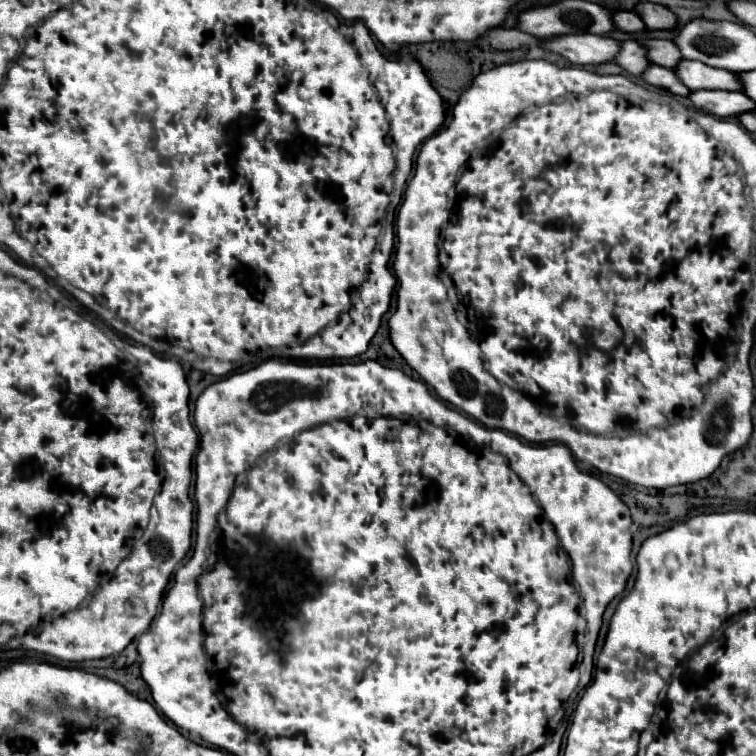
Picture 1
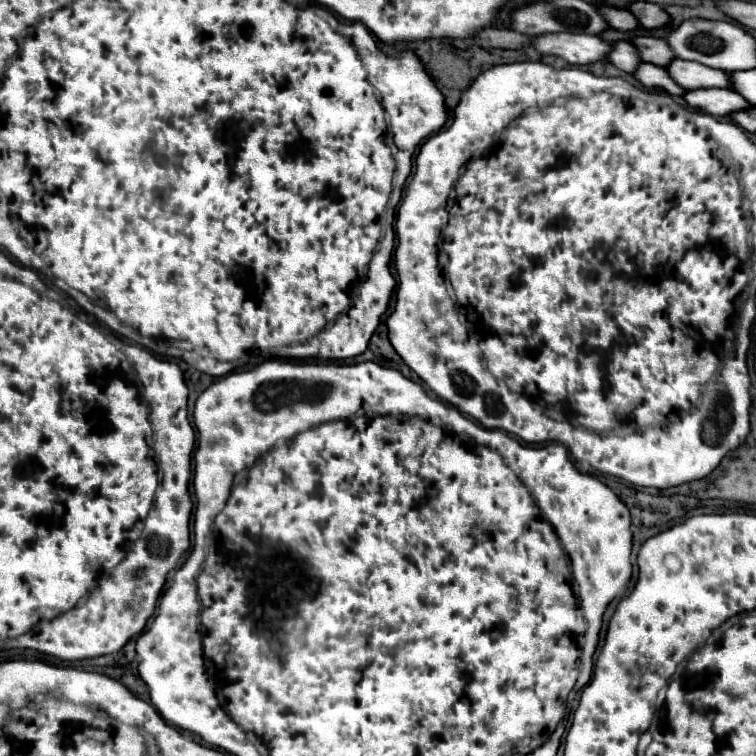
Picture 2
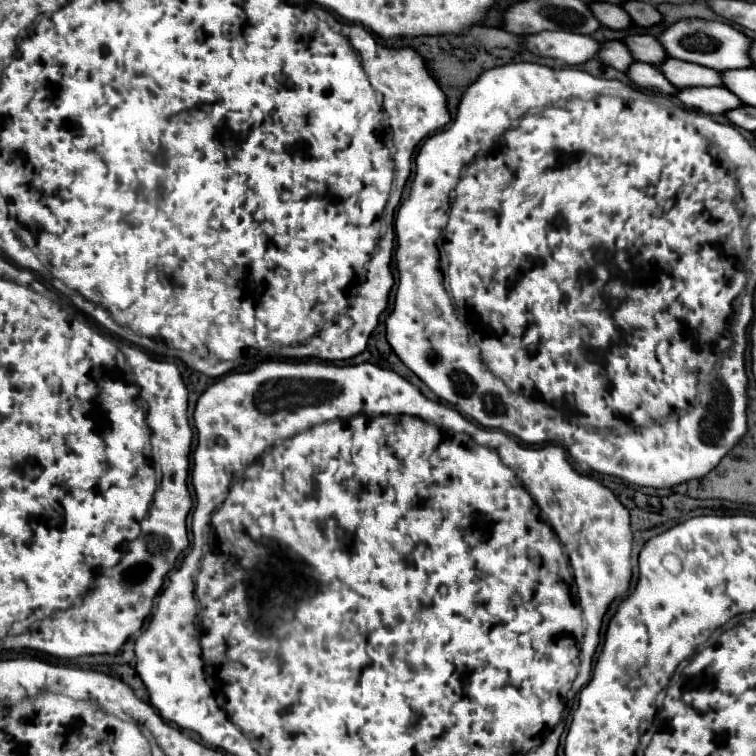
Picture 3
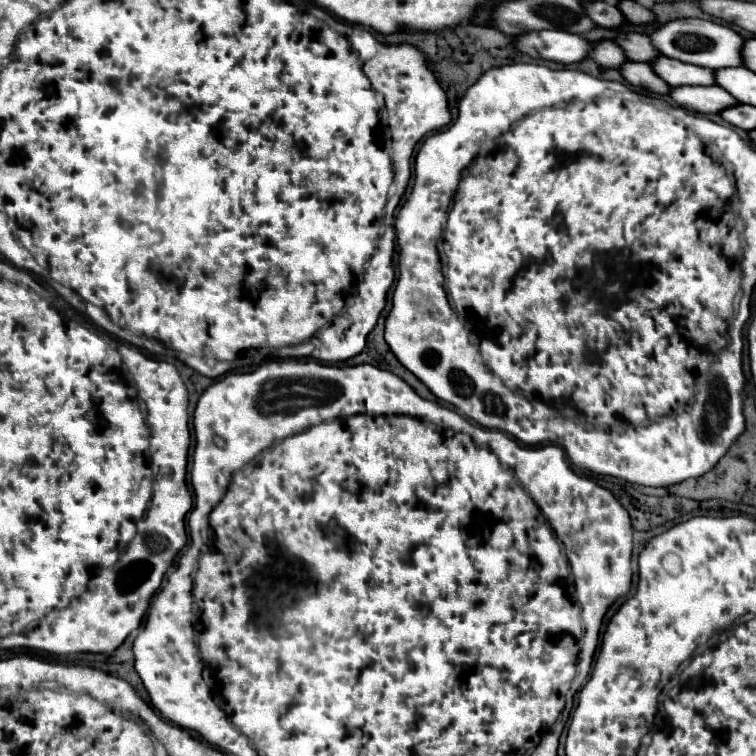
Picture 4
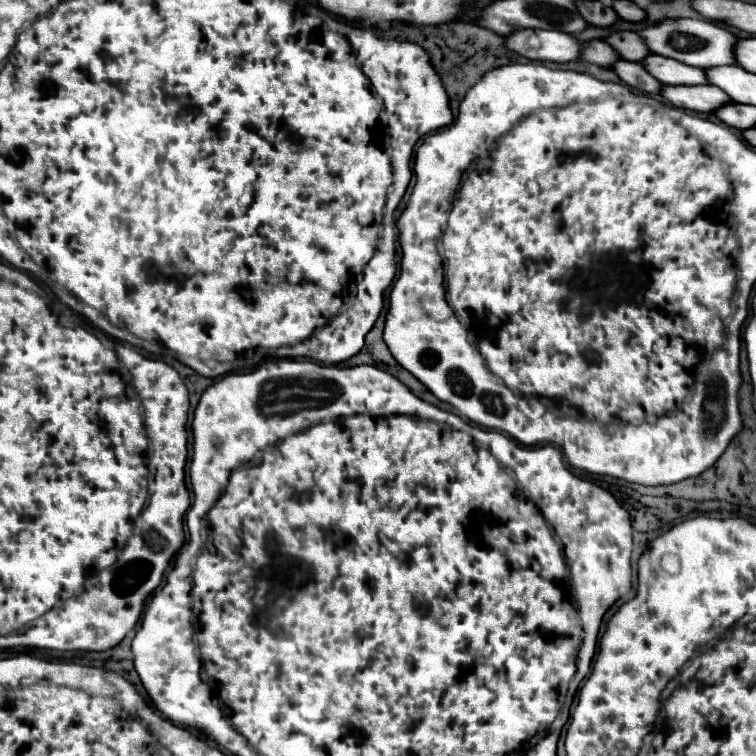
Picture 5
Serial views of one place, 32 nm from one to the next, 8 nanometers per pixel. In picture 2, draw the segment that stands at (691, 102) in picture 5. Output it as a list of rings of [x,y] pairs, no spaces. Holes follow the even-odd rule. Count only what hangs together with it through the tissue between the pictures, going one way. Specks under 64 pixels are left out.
[[[706,88],[706,90],[690,90],[686,92],[686,102],[712,116],[730,116],[738,110],[746,110],[752,104],[748,100],[742,100],[738,92],[728,88]]]

